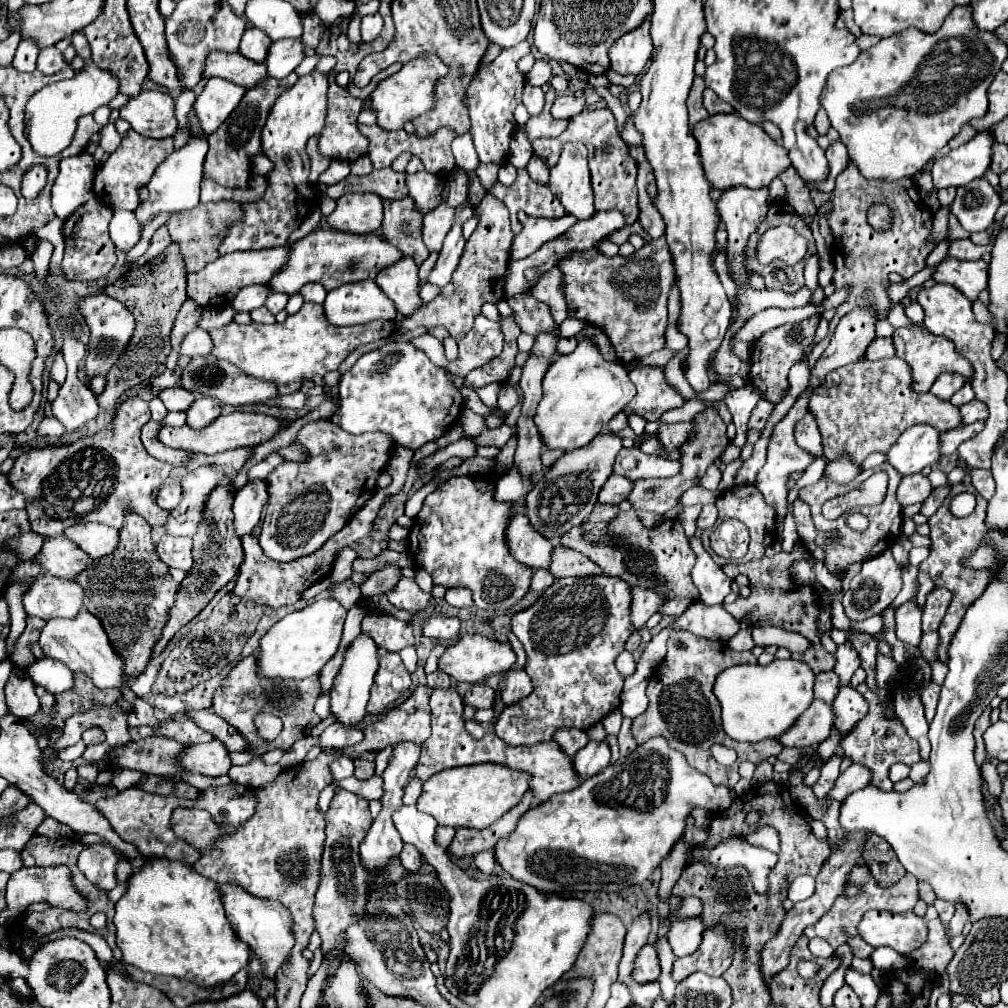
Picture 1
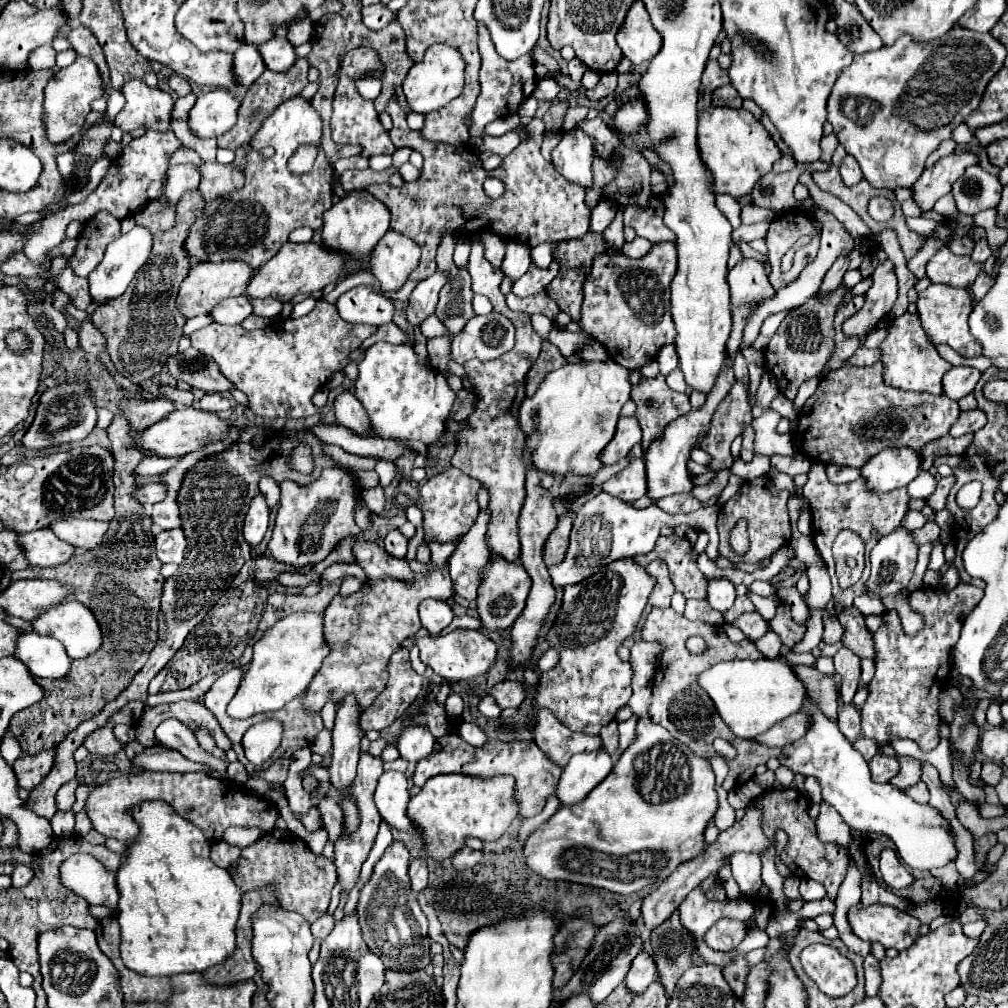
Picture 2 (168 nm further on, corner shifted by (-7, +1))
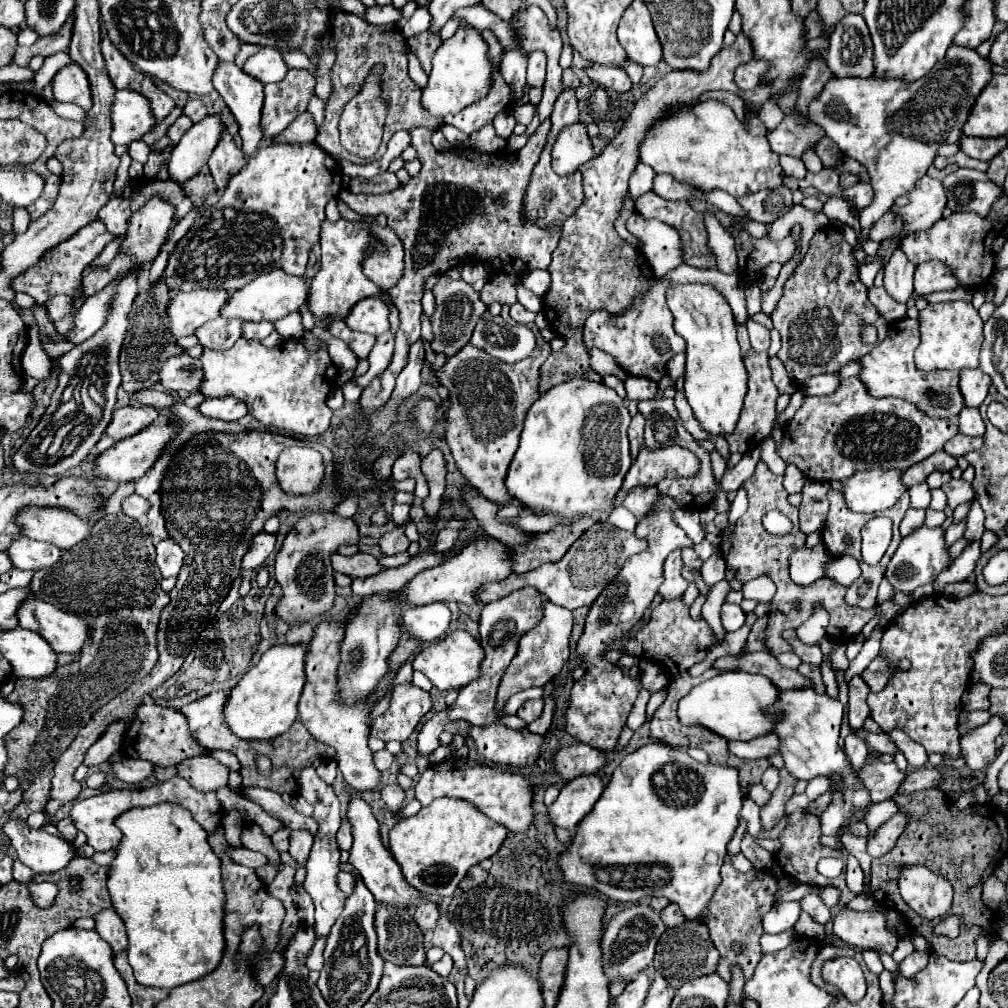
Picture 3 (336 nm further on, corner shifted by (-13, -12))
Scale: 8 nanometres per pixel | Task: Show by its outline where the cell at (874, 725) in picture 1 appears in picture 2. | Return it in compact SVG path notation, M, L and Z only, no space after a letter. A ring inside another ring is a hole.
M963 581L951 591L929 587L913 591L909 605L923 617L923 629L913 637L903 631L897 611L885 613L883 625L873 633L877 673L869 683L861 683L869 689L865 707L861 709L863 737L875 739L879 747L887 745L889 735L915 739L923 751L931 751L939 745L939 693L949 679L949 655L959 639L963 617L977 607L981 597L983 589Z

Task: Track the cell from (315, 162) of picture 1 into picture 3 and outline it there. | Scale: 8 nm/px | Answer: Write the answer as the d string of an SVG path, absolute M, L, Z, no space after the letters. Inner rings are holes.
M335 8L331 14L331 34L333 40L337 44L337 62L333 64L329 76L331 76L331 84L333 84L333 94L327 100L325 106L325 118L323 118L323 126L317 130L317 142L319 146L323 146L331 156L335 156L337 160L351 160L351 162L367 162L359 156L353 154L345 154L341 150L339 144L339 130L337 130L337 120L341 116L341 108L345 102L351 100L351 96L357 94L357 90L363 84L363 76L367 76L367 72L371 70L373 64L385 64L385 74L383 74L383 96L389 100L389 112L387 112L387 120L385 120L385 134L379 148L379 156L385 154L387 142L389 138L397 132L397 130L409 130L409 128L417 128L417 126L425 126L429 130L437 130L443 124L443 118L435 118L431 116L425 108L421 108L421 88L409 78L407 74L407 58L405 58L405 48L403 48L403 36L399 34L375 34L375 26L367 24L365 20L361 20L359 16L353 16L341 8Z

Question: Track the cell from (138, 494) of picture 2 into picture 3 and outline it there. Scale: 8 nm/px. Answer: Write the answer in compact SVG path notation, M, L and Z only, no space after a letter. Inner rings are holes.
M131 494L131 496L127 496L125 500L123 500L123 506L121 506L121 510L123 510L123 514L127 514L127 516L131 516L131 518L143 518L147 512L149 512L149 508L151 508L151 504L147 504L147 500L143 500L139 494Z

